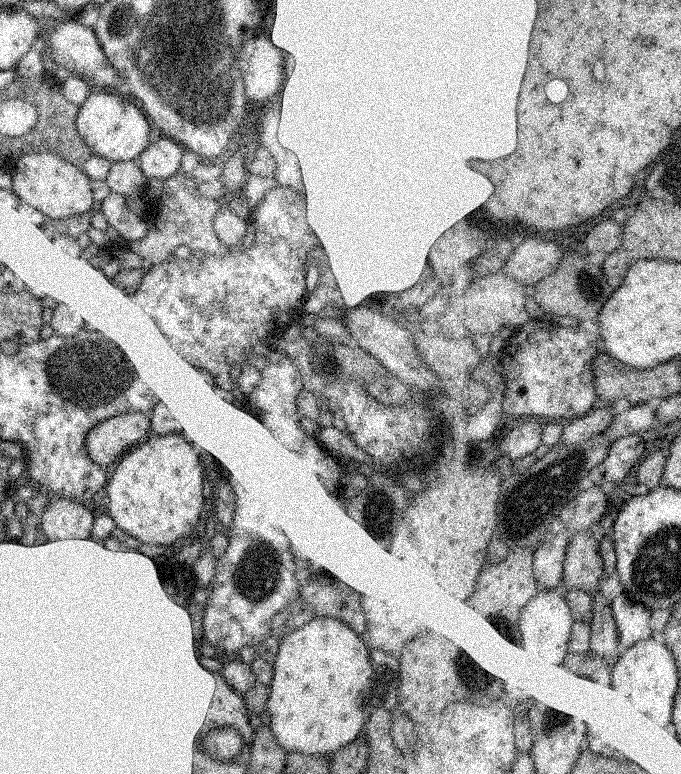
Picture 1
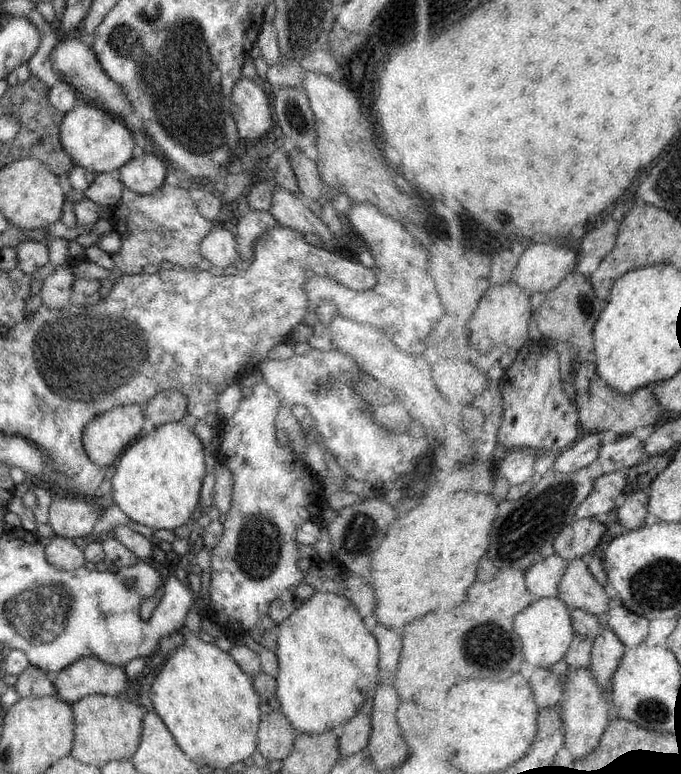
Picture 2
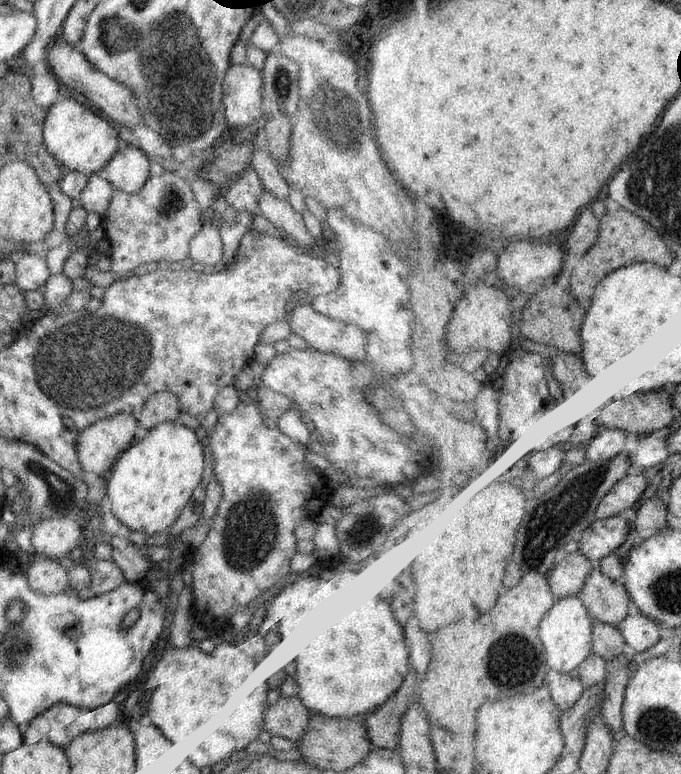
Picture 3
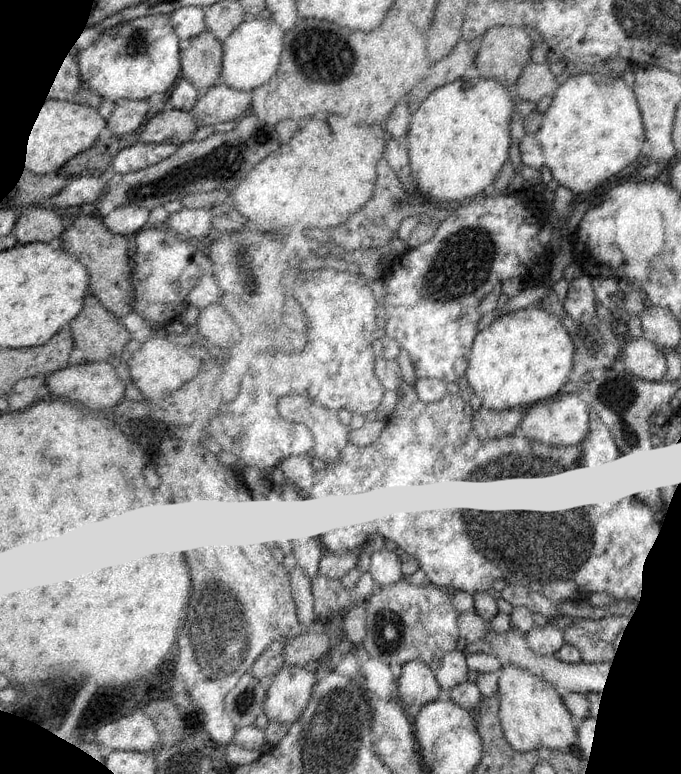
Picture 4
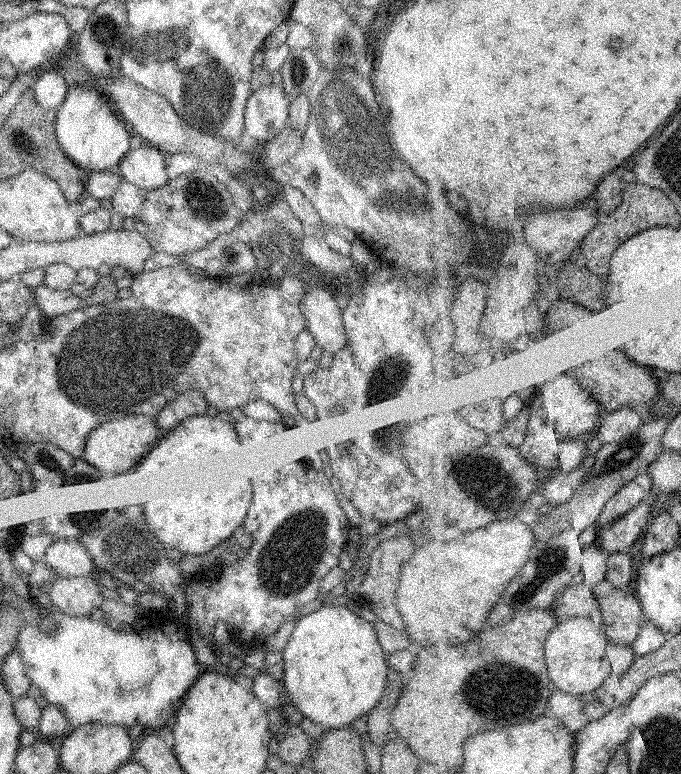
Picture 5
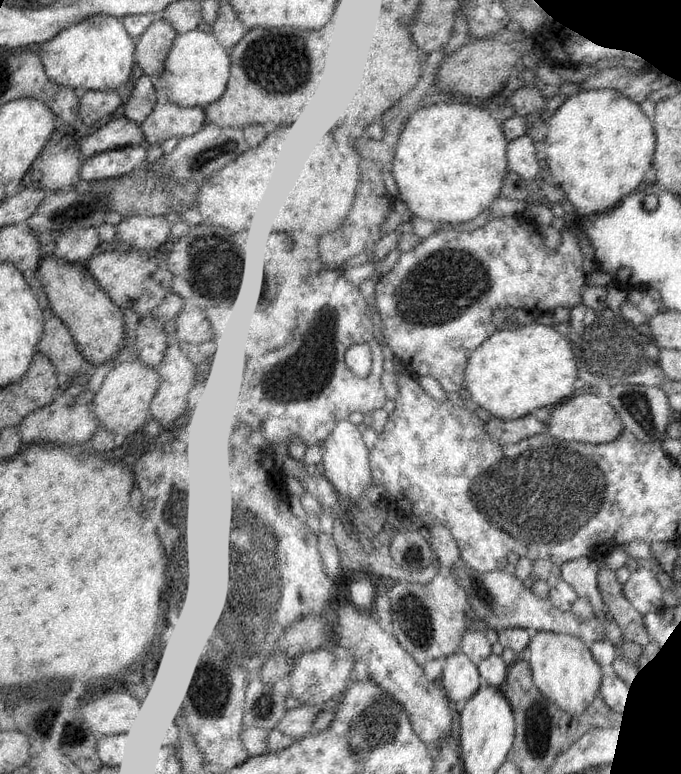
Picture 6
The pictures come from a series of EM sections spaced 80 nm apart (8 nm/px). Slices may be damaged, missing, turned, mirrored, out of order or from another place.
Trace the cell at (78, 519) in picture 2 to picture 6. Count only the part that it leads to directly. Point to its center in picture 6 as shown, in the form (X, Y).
(678, 364)

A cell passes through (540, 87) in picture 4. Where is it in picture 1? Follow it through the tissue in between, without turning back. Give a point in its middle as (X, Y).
(267, 763)

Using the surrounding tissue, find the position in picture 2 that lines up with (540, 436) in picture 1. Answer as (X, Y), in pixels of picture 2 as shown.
(525, 467)

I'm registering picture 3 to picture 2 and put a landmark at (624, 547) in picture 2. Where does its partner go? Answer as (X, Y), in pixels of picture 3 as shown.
(637, 549)

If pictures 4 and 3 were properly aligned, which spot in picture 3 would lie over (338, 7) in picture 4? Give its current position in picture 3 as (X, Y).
(523, 713)

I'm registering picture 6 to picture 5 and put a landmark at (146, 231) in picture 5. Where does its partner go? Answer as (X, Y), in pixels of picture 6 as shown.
(479, 612)

